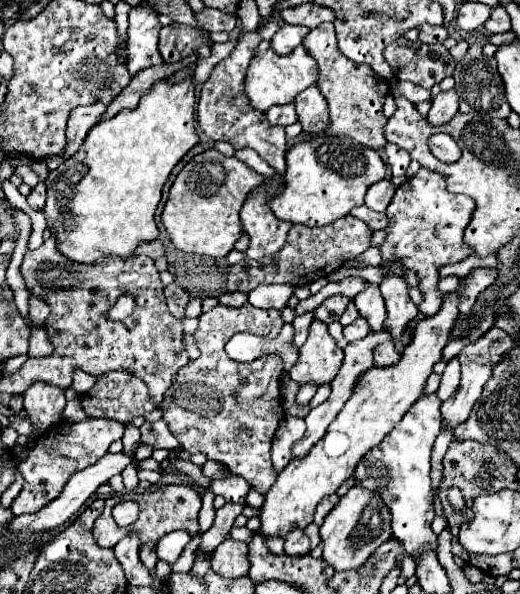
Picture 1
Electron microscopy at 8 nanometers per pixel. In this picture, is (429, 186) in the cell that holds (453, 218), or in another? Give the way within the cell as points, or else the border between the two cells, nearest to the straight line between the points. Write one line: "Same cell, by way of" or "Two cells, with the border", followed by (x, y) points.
Same cell, by way of (434, 212)

